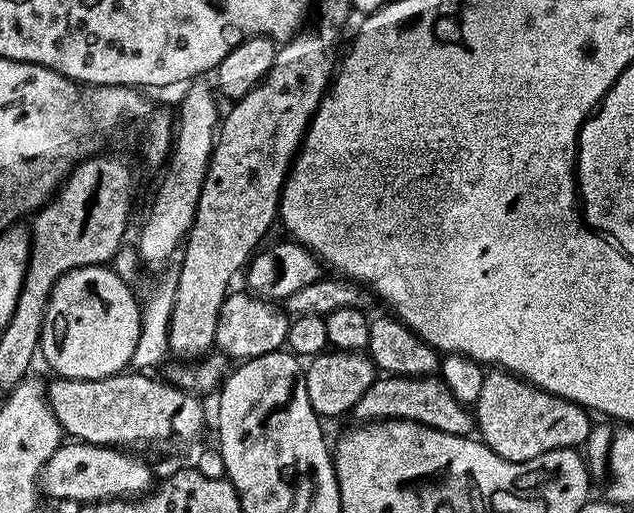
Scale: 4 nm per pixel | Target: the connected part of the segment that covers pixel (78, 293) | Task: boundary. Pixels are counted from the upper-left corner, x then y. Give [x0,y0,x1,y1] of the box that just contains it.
[41,265,141,380]

